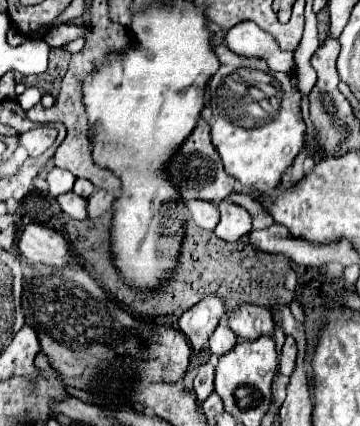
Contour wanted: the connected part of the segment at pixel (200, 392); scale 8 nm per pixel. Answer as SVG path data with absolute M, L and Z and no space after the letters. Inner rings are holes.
M203 363L193 379L193 391L201 403L213 393L213 369L213 363Z

